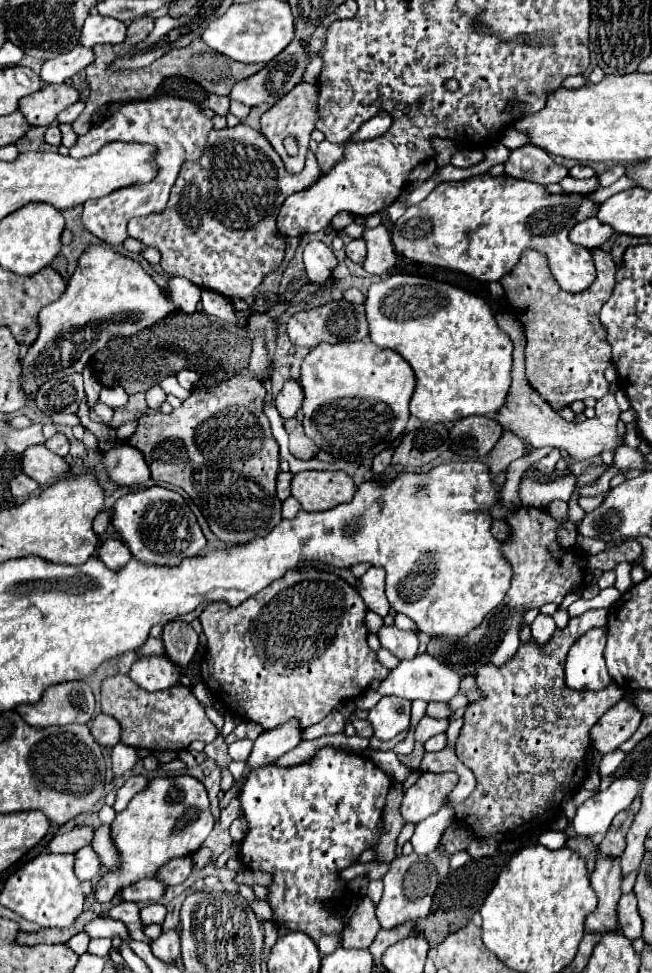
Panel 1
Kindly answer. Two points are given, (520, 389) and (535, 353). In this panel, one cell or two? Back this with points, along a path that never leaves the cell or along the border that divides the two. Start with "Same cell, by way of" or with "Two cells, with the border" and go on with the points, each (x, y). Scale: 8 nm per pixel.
Two cells, with the border (516, 319), (522, 324), (527, 339), (525, 348), (526, 379), (532, 386), (532, 389), (537, 391), (538, 395), (544, 401), (547, 401), (554, 411)

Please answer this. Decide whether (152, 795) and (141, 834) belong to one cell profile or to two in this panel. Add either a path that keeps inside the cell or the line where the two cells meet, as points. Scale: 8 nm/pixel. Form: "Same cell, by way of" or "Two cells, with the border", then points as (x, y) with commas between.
Same cell, by way of (141, 816)

